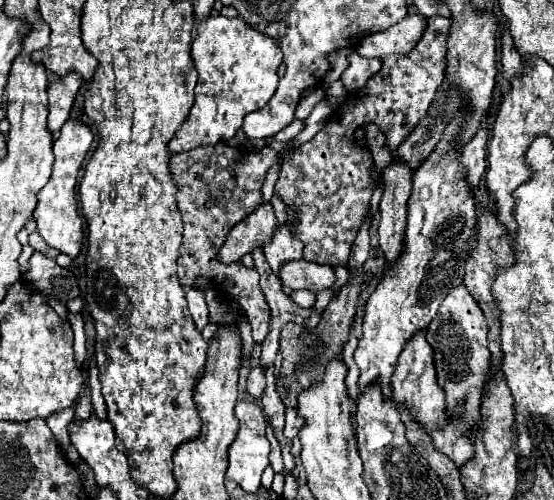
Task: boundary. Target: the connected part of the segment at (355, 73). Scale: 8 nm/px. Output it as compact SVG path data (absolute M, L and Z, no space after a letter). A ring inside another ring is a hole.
M357 51L349 53L349 67L343 71L341 81L347 91L359 91L371 75L375 75L381 69L379 59L365 59Z

